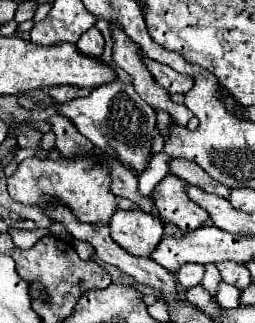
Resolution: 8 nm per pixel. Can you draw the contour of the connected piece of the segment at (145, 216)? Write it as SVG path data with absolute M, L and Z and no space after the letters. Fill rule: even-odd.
M117 209L109 223L113 241L137 257L151 257L155 245L163 237L163 223L145 211L121 211Z

